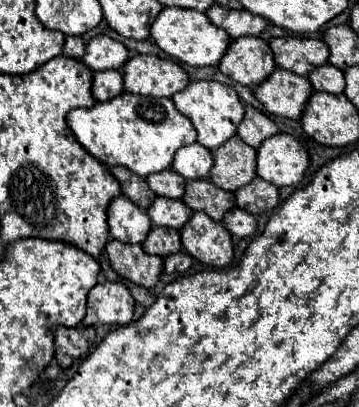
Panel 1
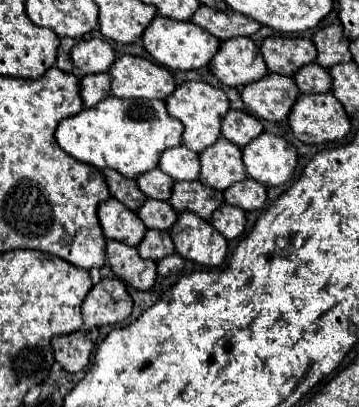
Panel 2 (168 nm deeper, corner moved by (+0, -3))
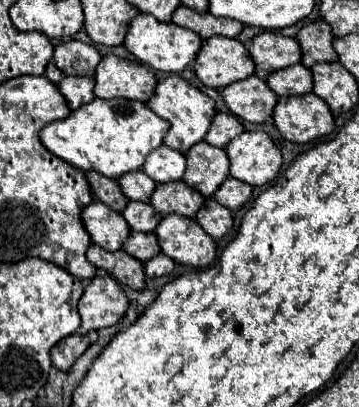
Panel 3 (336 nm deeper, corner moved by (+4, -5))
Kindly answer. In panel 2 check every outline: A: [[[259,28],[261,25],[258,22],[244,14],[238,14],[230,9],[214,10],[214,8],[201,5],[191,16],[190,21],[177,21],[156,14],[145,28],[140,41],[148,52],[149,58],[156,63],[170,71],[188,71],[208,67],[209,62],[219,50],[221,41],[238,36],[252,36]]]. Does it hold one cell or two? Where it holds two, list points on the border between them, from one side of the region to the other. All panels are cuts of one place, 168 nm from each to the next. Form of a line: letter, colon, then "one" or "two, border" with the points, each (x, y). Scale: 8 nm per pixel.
A: two, border (189, 22), (196, 23), (206, 29), (220, 41)

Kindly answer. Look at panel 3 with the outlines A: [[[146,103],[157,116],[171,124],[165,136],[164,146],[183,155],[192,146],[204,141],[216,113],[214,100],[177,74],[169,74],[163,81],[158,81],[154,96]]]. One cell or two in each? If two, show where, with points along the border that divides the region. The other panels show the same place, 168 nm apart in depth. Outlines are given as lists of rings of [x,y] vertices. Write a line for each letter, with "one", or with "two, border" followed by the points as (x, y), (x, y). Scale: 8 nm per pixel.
A: one

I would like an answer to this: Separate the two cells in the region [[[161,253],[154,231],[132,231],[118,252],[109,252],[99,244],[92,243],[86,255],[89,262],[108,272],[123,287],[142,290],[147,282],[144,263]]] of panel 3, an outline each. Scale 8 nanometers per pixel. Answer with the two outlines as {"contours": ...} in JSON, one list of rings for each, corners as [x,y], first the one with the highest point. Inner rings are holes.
{"contours":[[[[132,231],[123,243],[122,249],[127,252],[127,255],[144,263],[162,253],[154,231],[146,233]]],[[[92,243],[87,249],[86,255],[89,262],[108,272],[123,287],[134,290],[142,290],[146,287],[147,277],[144,262],[127,255],[125,250],[109,252],[99,244]]]]}

